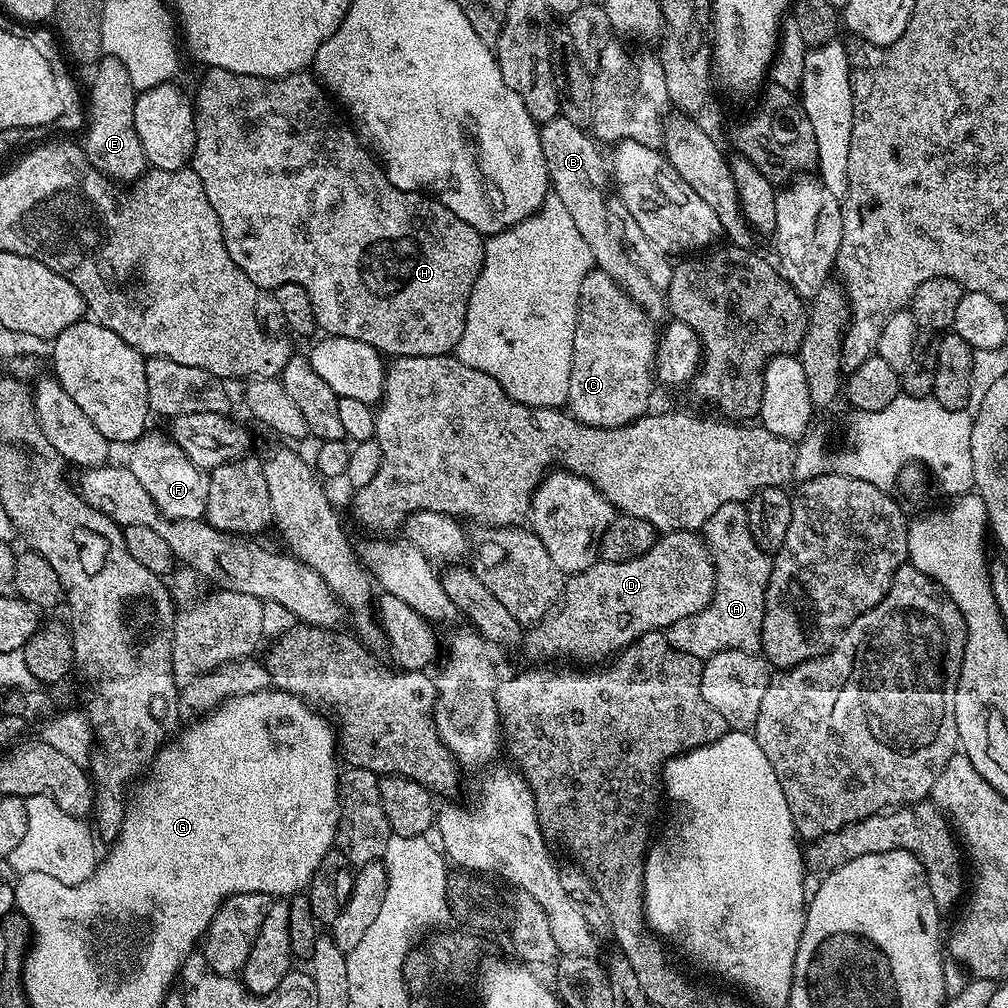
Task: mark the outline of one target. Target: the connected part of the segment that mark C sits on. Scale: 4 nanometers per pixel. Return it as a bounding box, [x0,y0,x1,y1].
[566,270,658,428]

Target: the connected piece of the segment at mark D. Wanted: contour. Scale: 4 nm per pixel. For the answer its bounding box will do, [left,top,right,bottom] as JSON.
[526,531,716,662]

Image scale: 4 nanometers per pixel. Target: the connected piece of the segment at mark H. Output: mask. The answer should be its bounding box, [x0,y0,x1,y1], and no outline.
[190,68,485,358]

